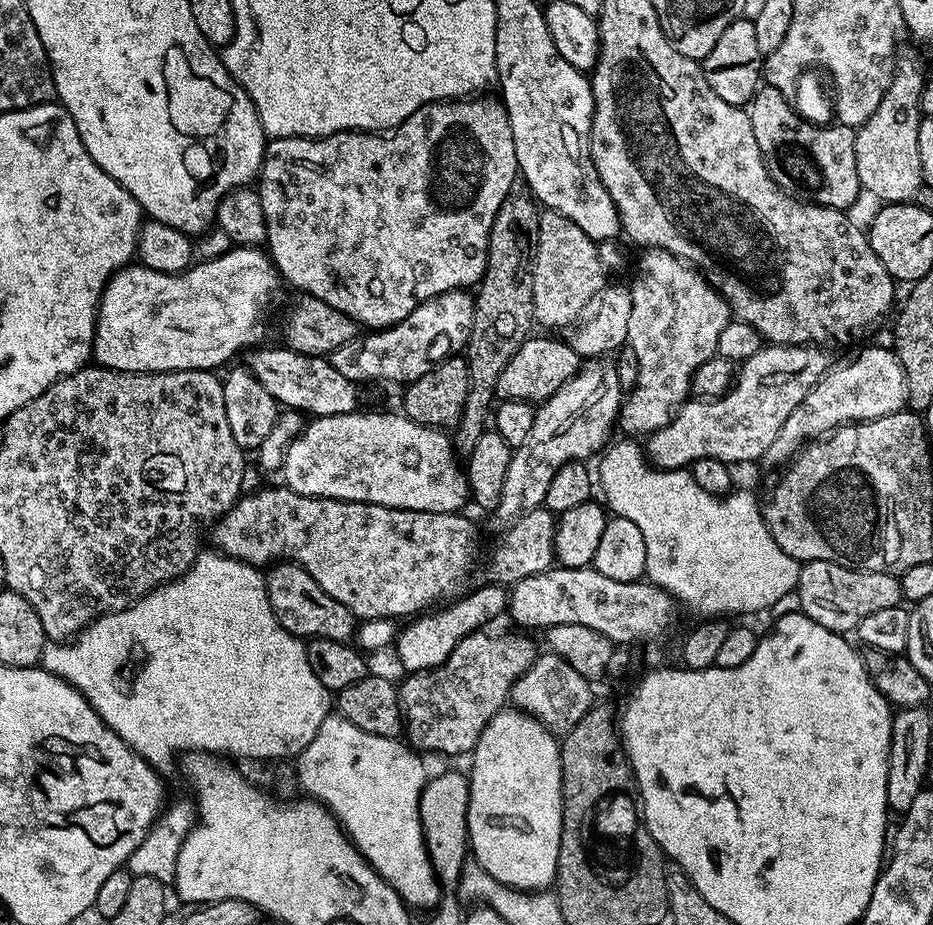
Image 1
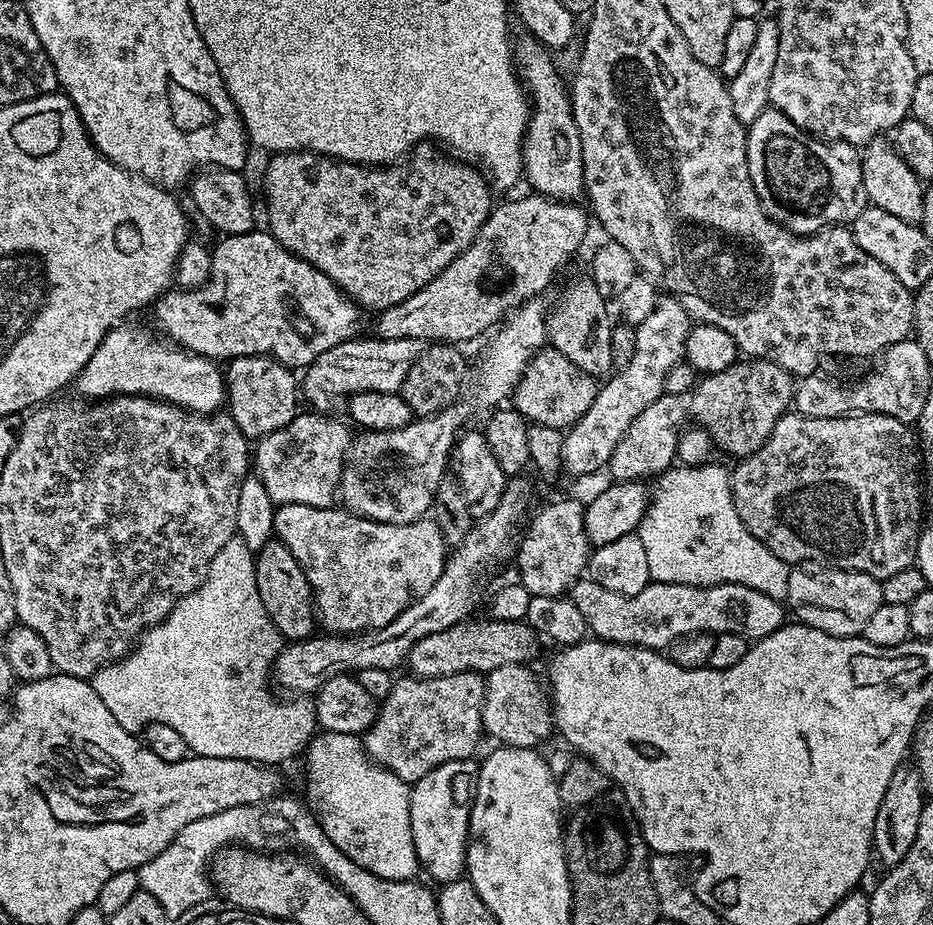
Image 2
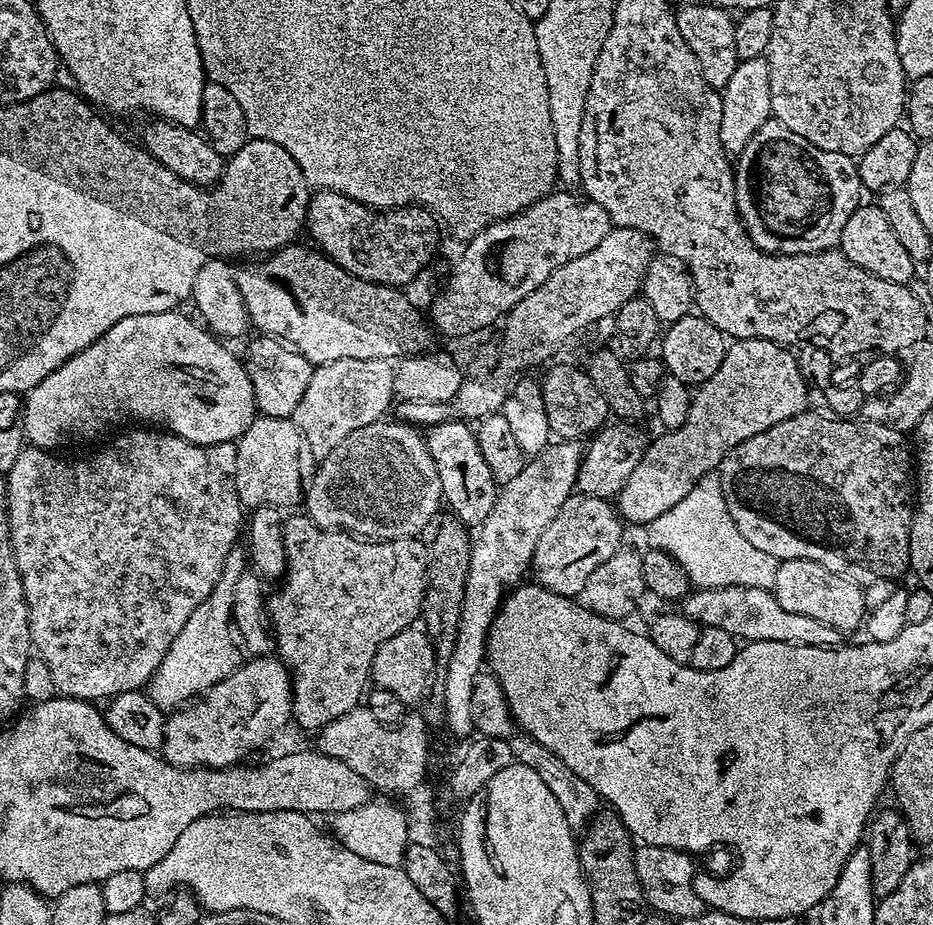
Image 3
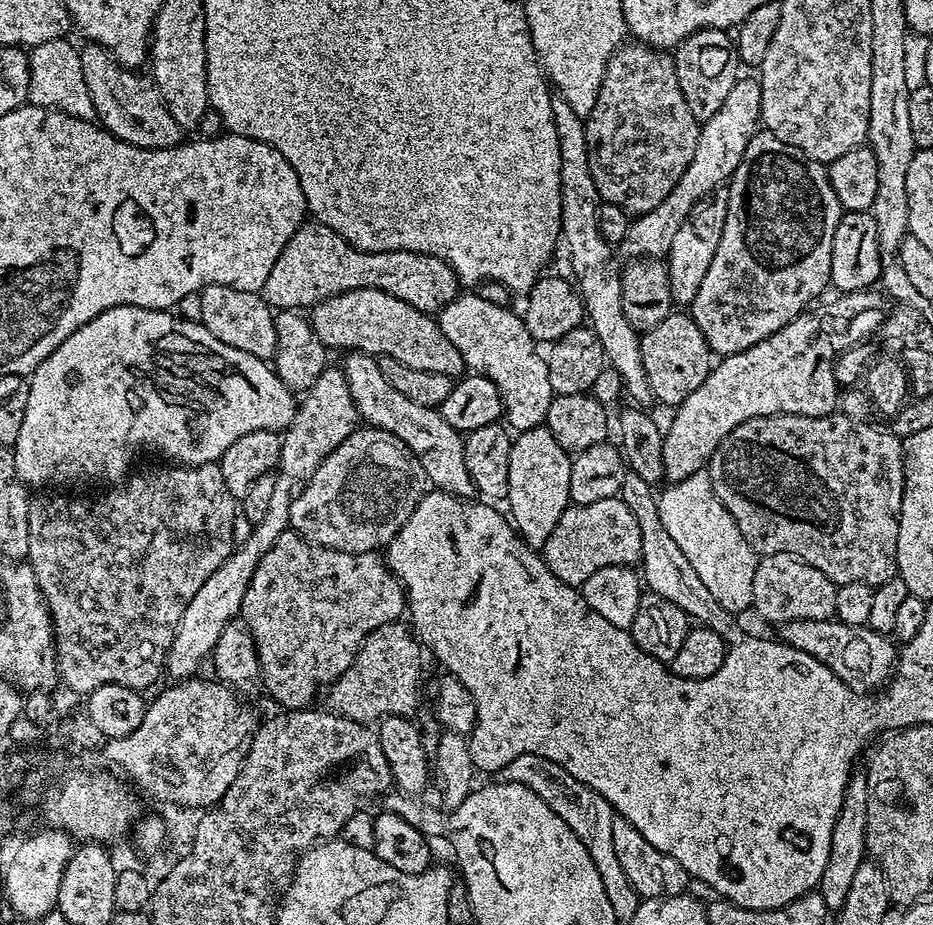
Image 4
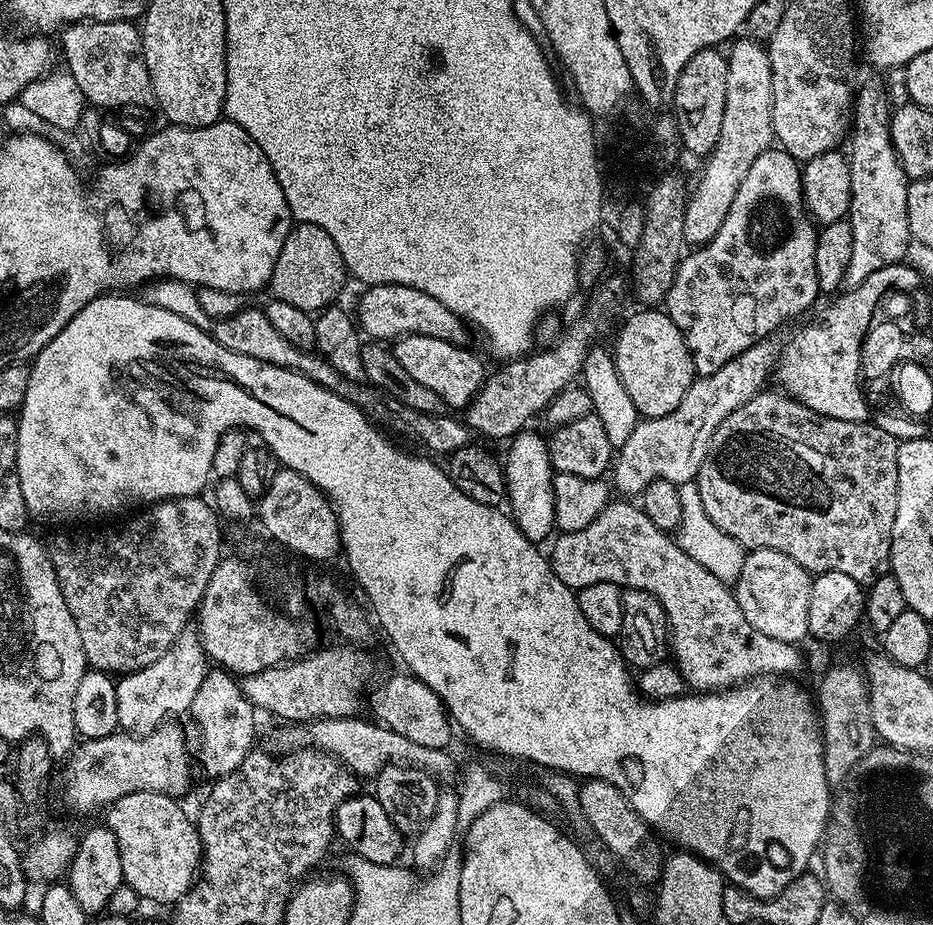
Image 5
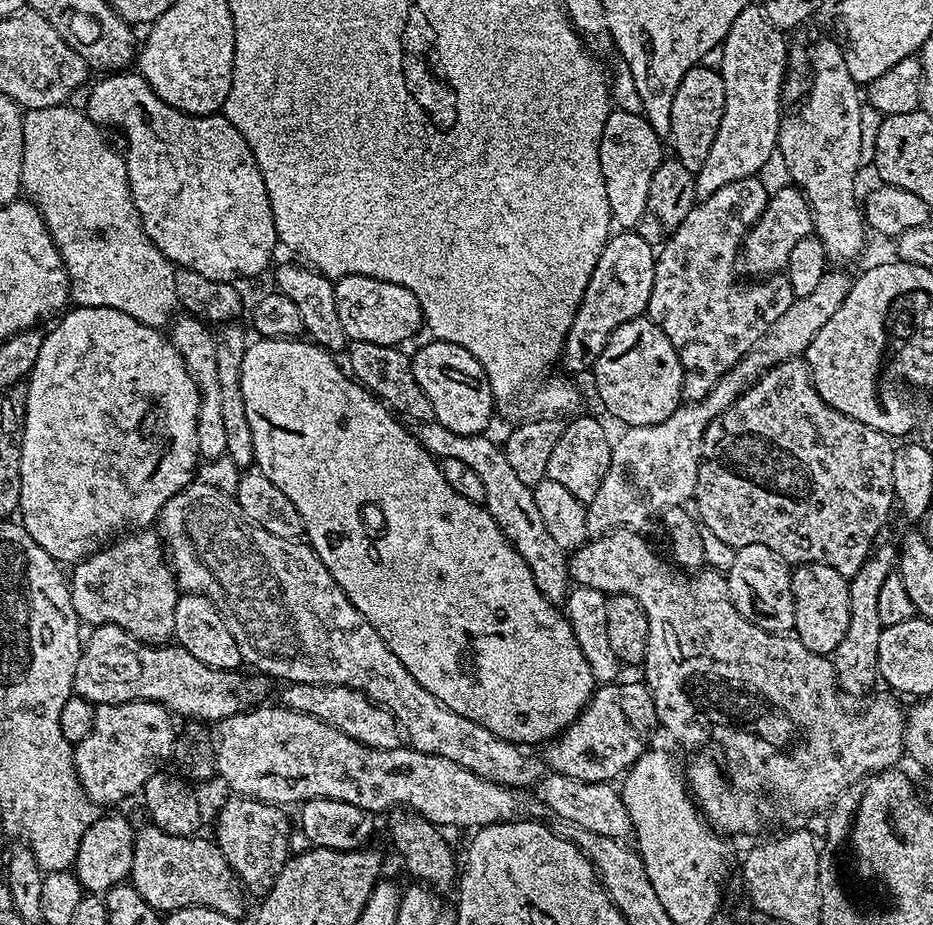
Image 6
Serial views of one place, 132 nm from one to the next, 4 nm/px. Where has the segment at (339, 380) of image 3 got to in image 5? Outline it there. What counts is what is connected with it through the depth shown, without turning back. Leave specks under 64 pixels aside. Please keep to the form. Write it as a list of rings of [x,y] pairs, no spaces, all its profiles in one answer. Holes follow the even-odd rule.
[[[192,626],[186,627],[178,634],[170,650],[162,654],[162,658],[150,662],[150,666],[139,668],[136,672],[121,675],[115,681],[119,727],[133,736],[146,736],[161,724],[180,718],[176,716],[185,715],[209,669],[210,661],[204,653],[199,631]]]

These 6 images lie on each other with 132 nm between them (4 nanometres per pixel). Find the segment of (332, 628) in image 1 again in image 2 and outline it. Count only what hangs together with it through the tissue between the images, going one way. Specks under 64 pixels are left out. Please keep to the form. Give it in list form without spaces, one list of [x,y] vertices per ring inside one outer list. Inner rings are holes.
[[[275,538],[262,546],[262,550],[255,553],[255,558],[258,594],[262,598],[262,606],[266,606],[266,614],[270,614],[270,622],[274,622],[285,641],[308,639],[317,631],[318,613],[312,599],[312,587],[308,585],[302,566],[294,554],[290,554],[288,547]]]

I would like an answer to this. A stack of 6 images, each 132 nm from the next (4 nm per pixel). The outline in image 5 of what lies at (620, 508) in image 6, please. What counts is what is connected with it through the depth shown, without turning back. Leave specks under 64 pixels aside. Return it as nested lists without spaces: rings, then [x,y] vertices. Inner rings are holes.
[[[859,85],[850,116],[852,152],[847,153],[852,201],[847,219],[852,225],[854,246],[850,250],[850,266],[846,266],[843,287],[857,288],[874,270],[901,263],[907,254],[910,239],[907,224],[907,188],[910,183],[892,145],[890,105],[885,85]],[[776,338],[759,340],[750,346],[750,350],[726,362],[722,370],[714,370],[714,374],[693,380],[682,402],[678,402],[670,414],[641,419],[634,426],[630,438],[615,453],[614,467],[610,472],[615,491],[617,488],[624,495],[621,497],[636,498],[655,480],[674,482],[678,486],[693,483],[700,475],[714,430],[718,430],[718,426],[722,426],[722,422],[731,412],[738,410],[738,406],[750,402],[750,398],[767,385],[764,383],[768,376],[770,380],[773,375],[781,347],[781,341],[776,341]]]

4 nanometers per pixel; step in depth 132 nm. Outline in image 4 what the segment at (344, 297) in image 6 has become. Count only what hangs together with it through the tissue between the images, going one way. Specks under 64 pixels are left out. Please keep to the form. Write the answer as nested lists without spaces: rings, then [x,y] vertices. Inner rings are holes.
[[[459,294],[439,311],[438,323],[442,334],[446,334],[458,354],[462,354],[465,369],[494,382],[504,404],[503,423],[513,433],[528,431],[547,421],[554,395],[547,362],[519,311],[507,312],[502,305],[484,296]]]

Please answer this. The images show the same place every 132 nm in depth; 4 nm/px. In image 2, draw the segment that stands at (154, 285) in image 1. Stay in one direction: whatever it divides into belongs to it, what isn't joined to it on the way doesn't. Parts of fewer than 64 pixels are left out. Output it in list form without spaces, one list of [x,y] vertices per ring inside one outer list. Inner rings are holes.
[[[253,230],[241,236],[224,236],[221,241],[221,244],[218,245],[217,248],[213,247],[211,249],[212,272],[201,288],[169,290],[165,292],[154,305],[156,324],[161,328],[159,331],[163,333],[171,343],[181,348],[186,348],[190,352],[197,352],[200,356],[207,356],[217,362],[227,362],[234,359],[236,356],[270,356],[272,359],[278,361],[279,364],[286,364],[293,370],[304,370],[307,369],[309,364],[314,363],[319,356],[326,354],[326,350],[330,350],[342,342],[353,339],[353,337],[357,335],[356,327],[359,326],[360,315],[362,315],[361,309],[357,304],[353,302],[333,280],[326,278],[326,274],[322,274],[322,270],[310,266],[310,262],[298,258],[293,252],[281,246],[281,244],[272,237],[271,232],[267,230]]]

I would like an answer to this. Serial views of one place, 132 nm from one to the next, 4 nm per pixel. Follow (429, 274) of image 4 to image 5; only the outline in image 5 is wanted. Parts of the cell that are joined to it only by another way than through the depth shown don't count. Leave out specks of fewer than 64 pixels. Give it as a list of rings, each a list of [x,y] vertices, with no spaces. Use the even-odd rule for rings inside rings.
[[[295,223],[271,272],[268,283],[271,295],[307,312],[320,312],[338,300],[345,282],[348,282],[347,268],[341,251],[334,246],[334,238],[314,223]]]

